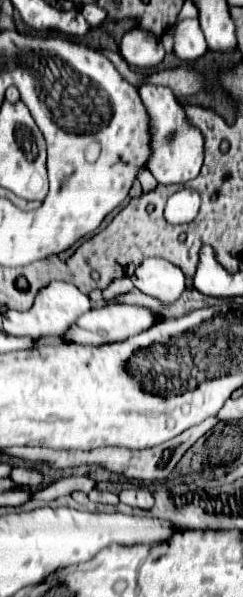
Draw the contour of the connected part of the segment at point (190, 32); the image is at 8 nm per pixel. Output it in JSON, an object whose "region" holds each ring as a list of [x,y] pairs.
{"region":[[[183,20],[175,32],[173,52],[179,60],[197,60],[207,52],[205,36],[199,28],[199,20]]]}

